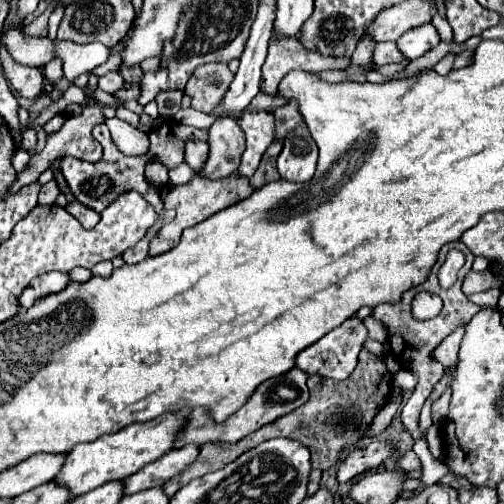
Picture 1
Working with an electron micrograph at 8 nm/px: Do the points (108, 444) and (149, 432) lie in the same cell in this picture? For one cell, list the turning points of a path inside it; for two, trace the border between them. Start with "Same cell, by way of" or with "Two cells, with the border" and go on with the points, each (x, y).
Same cell, by way of (131, 444)

